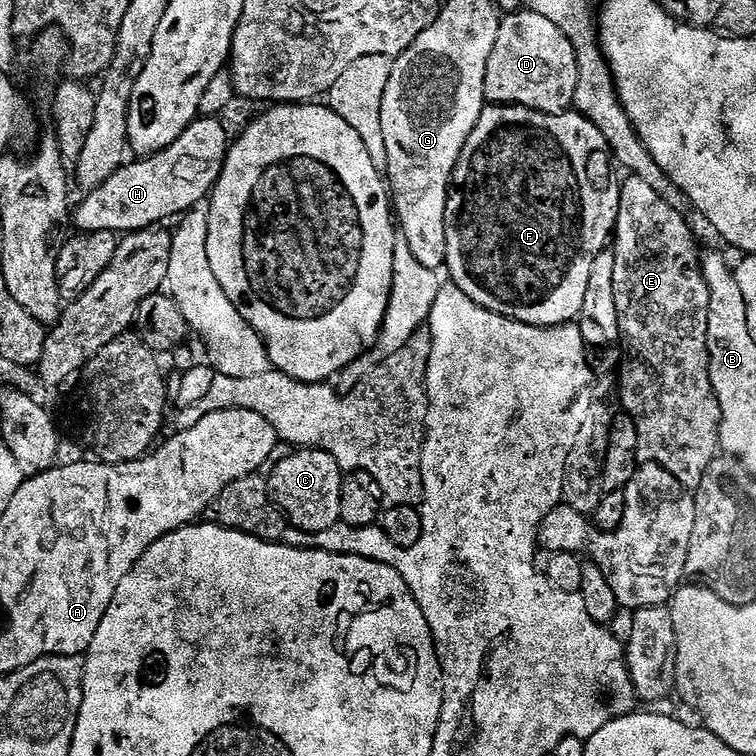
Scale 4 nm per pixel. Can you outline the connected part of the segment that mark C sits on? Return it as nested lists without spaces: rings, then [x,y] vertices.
[[[302,448],[289,452],[292,453],[285,460],[276,460],[271,465],[273,476],[266,480],[266,484],[272,501],[288,517],[291,527],[301,528],[304,532],[330,530],[330,526],[341,521],[342,482],[345,473],[328,452],[317,448]]]

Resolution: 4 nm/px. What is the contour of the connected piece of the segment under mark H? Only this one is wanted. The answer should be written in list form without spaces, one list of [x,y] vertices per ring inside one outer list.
[[[199,117],[162,152],[153,153],[128,163],[117,170],[98,188],[91,189],[82,204],[75,207],[72,220],[80,228],[81,233],[114,232],[127,234],[158,226],[156,224],[174,216],[181,217],[193,211],[203,199],[211,195],[218,178],[225,166],[228,157],[230,137],[224,128],[224,123],[219,117]]]

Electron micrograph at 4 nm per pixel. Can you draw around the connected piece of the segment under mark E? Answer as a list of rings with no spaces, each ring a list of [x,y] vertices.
[[[629,175],[620,186],[620,205],[616,231],[610,244],[614,302],[618,305],[620,335],[623,337],[619,407],[636,423],[638,430],[637,465],[657,464],[666,469],[682,486],[695,490],[702,474],[714,462],[720,447],[722,410],[710,382],[708,361],[708,311],[710,290],[706,286],[702,248],[692,237],[685,213],[676,212],[642,178]]]

